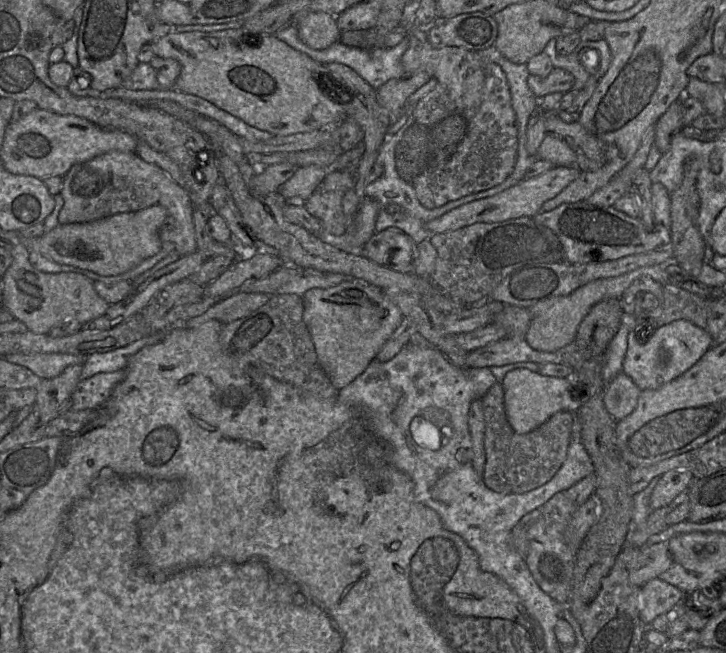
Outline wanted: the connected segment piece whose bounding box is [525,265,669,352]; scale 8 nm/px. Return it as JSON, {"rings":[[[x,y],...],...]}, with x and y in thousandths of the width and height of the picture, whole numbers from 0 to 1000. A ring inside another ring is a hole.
{"rings":[[[898,406],[882,409],[854,423],[814,430],[780,453],[747,459],[729,472],[731,492],[723,513],[725,522],[734,534],[747,539],[764,539],[778,531],[792,522],[798,498],[820,466],[839,456],[854,458],[871,432],[883,423],[894,423],[912,436],[921,432],[916,406]]]}

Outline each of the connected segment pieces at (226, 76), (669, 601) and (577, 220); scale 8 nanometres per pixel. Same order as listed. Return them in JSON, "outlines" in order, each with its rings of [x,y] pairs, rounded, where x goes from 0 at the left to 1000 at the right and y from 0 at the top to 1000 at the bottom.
{"outlines":[[[[335,43],[314,44],[295,49],[236,49],[226,57],[207,66],[209,78],[216,87],[231,90],[237,89],[247,95],[249,100],[249,109],[245,119],[241,124],[240,135],[256,142],[274,147],[303,167],[331,181],[340,190],[368,201],[377,208],[397,208],[408,204],[427,202],[431,199],[446,198],[461,193],[470,185],[475,184],[475,165],[474,161],[455,149],[449,139],[442,133],[438,116],[444,110],[444,98],[431,92],[420,81],[416,81],[405,74],[399,72],[393,64],[383,60],[379,54],[362,54],[355,64],[343,61],[340,54],[336,51]]],[[[906,884],[894,888],[882,900],[882,948],[897,959],[905,943],[937,923],[941,913],[939,904]]],[[[807,306],[775,311],[758,323],[742,325],[733,334],[738,343],[751,346],[766,358],[778,386],[778,401],[784,403],[850,398],[895,386],[924,372],[921,349],[902,346],[893,351],[880,332],[872,334],[851,323],[846,315],[822,315]]]]}

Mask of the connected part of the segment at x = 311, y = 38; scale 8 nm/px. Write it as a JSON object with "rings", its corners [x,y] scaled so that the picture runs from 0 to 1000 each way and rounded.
{"rings":[[[419,18],[405,37],[412,58],[430,75],[444,77],[468,60],[463,26],[448,18]]]}

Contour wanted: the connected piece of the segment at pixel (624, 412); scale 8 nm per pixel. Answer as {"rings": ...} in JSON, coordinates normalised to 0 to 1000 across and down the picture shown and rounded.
{"rings":[[[857,568],[835,590],[832,620],[848,645],[857,643],[877,622],[882,600],[873,583]]]}

